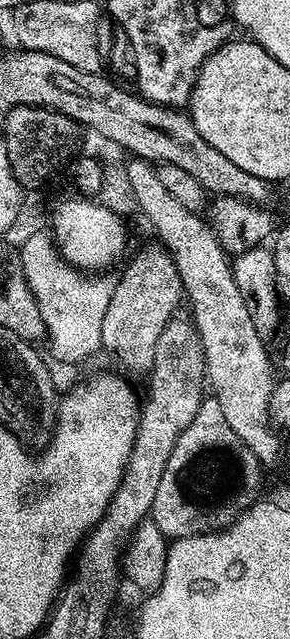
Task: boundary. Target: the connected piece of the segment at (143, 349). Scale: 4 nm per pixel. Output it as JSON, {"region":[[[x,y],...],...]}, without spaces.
{"region":[[[145,246],[125,266],[125,271],[113,284],[111,292],[111,304],[107,304],[107,312],[103,315],[103,336],[101,345],[104,353],[109,353],[125,370],[152,371],[155,360],[155,348],[159,344],[159,336],[163,336],[163,328],[169,323],[170,318],[178,313],[177,305],[183,302],[183,289],[180,274],[172,255],[165,246]]]}

